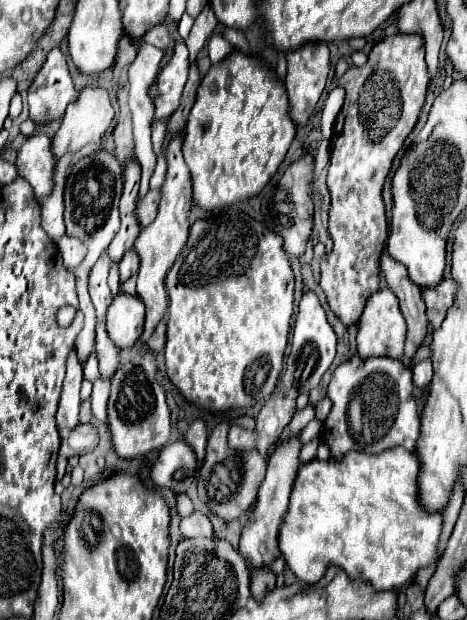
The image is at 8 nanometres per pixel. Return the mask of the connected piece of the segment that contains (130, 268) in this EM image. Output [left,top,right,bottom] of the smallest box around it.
[118,247,140,281]

